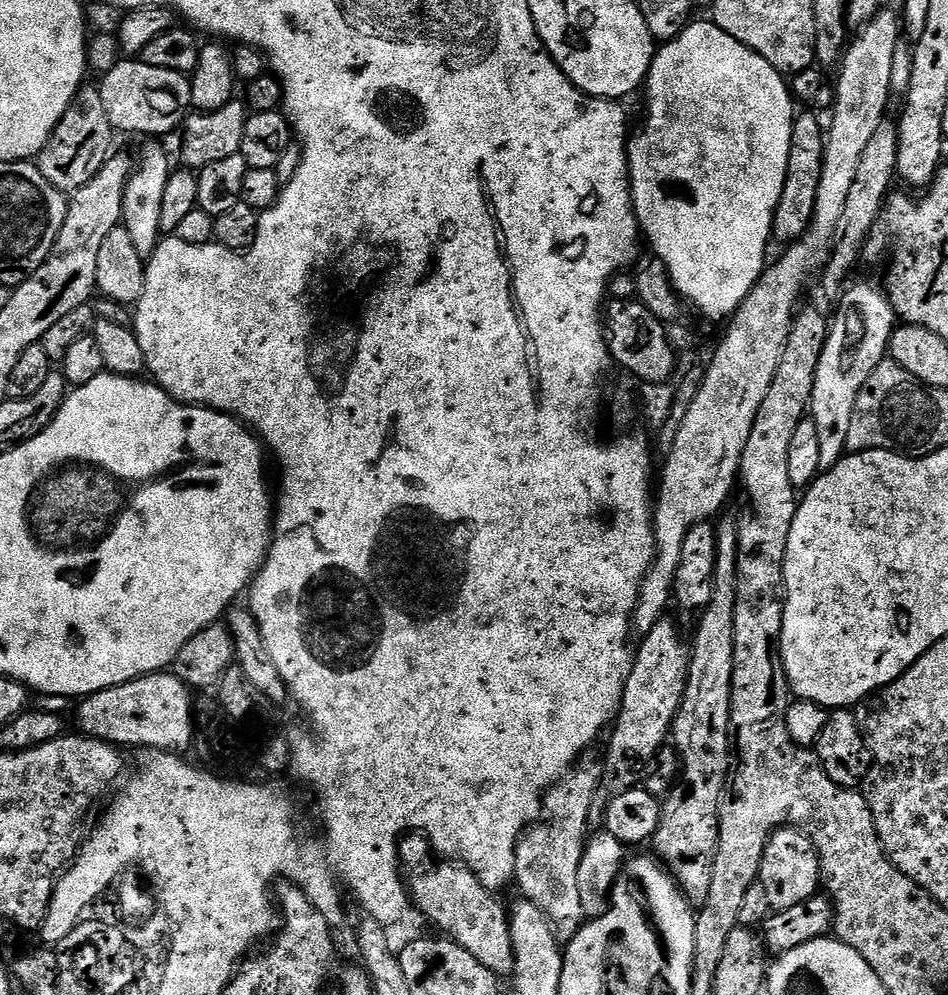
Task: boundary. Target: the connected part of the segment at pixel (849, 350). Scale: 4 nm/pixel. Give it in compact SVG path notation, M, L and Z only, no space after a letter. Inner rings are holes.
M854 284L839 297L840 309L836 320L834 316L831 321L814 378L810 418L818 426L818 458L824 470L834 467L845 455L858 394L866 386L866 378L888 356L888 343L898 324L892 304L881 289L879 292L872 284Z

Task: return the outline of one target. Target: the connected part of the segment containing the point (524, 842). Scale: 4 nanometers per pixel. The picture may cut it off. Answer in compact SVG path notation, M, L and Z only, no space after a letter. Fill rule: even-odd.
M585 753L577 764L564 774L545 793L543 807L550 808L536 823L520 835L516 844L514 882L519 886L523 899L534 903L551 921L558 943L566 946L586 923L579 897L578 867L589 829L589 810L604 776L603 761Z

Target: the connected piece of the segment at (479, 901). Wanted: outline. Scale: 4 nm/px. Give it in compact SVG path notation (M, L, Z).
M408 834L401 839L399 845L400 862L403 875L406 877L406 887L410 893L411 903L436 928L441 928L447 939L453 940L462 950L474 954L482 966L490 971L503 974L511 973L515 966L515 952L512 949L511 934L509 932L509 917L496 905L496 900L489 889L482 886L482 882L471 870L455 862L437 862L427 840L420 834Z

